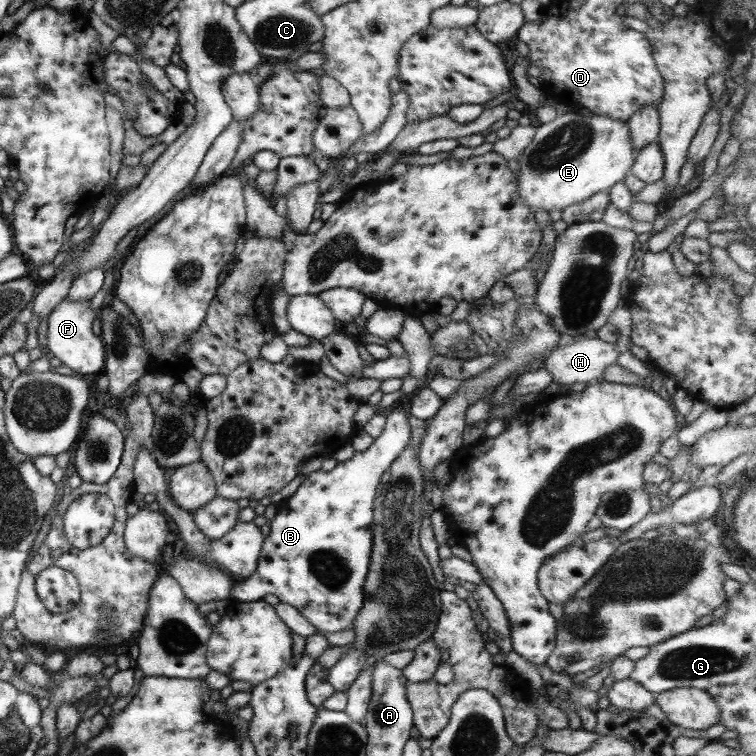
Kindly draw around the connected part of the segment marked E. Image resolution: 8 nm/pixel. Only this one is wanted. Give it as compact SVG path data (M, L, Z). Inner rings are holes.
M576 110L556 116L552 122L540 125L536 128L530 145L517 160L519 165L516 180L517 198L531 210L534 208L543 208L547 211L552 208L563 210L570 204L580 203L592 194L605 192L613 184L622 182L623 177L630 172L635 156L628 131L629 128L625 123L595 114L584 117Z

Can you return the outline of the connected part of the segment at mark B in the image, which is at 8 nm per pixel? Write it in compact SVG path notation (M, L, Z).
M393 410L386 416L386 421L381 431L381 434L373 439L370 446L362 452L353 451L352 456L344 461L339 461L336 465L329 470L329 472L323 472L318 469L310 472L303 480L295 492L293 492L285 500L279 502L276 505L276 513L268 523L269 533L264 537L259 558L257 558L255 572L245 579L234 579L231 591L229 592L229 601L238 604L256 604L261 603L263 597L266 594L273 594L277 597L279 602L289 604L289 606L295 608L301 616L303 616L311 626L313 626L318 632L321 633L334 633L342 630L353 629L353 620L357 616L357 612L360 611L363 602L365 602L365 596L363 596L363 584L364 576L367 574L370 550L372 545L372 508L374 503L375 490L377 490L377 484L379 484L379 477L390 464L399 456L400 452L408 445L409 442L409 425L407 424L407 418L402 411Z

